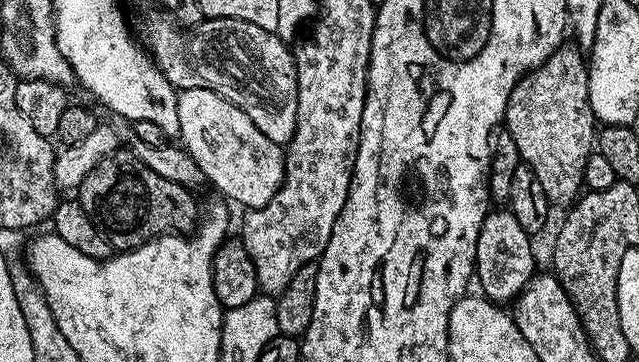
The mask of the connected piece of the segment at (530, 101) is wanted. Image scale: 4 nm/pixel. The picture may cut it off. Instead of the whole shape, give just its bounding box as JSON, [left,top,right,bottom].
[505,44,596,208]

